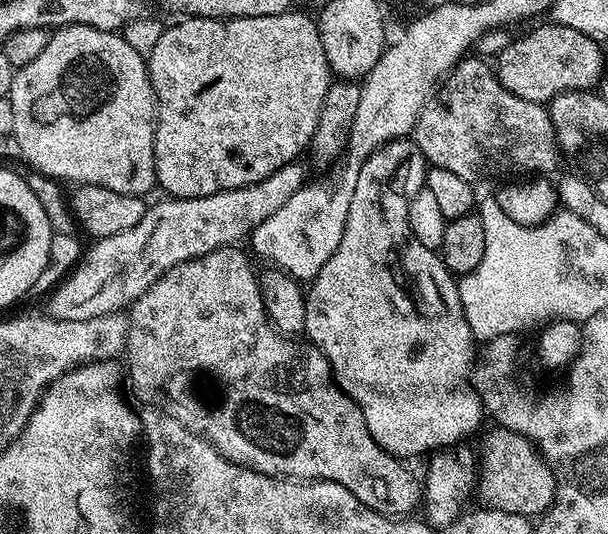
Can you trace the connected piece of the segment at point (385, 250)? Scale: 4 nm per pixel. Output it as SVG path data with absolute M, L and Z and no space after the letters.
M415 138L395 139L382 144L374 153L370 153L370 157L358 173L358 185L355 186L354 195L351 198L349 216L346 217L341 244L334 250L330 259L322 265L322 269L315 279L311 281L304 301L305 327L303 334L306 336L307 342L314 344L328 358L340 390L345 391L358 405L358 409L366 421L366 429L370 429L370 437L374 437L374 441L378 441L378 445L382 449L386 449L386 453L397 457L420 455L423 451L430 453L435 449L446 449L457 444L454 442L470 434L479 425L480 407L482 411L482 400L470 382L474 364L478 358L478 343L472 338L472 330L460 304L457 276L448 270L439 254L434 253L433 248L422 245L422 241L418 241L418 237L414 237L414 233L410 229L408 200L413 199L420 192L420 188L425 186L425 183L426 160L424 154L418 149Z

